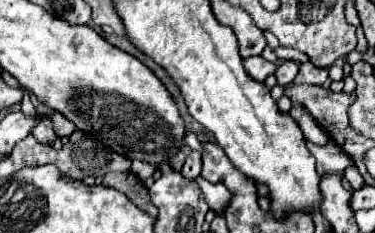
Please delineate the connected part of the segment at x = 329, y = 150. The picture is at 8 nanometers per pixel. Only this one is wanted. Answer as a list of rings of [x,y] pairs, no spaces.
[[[307,143],[307,149],[317,159],[317,171],[321,175],[323,173],[341,173],[345,167],[351,165],[351,159],[335,143],[325,143],[321,147]]]

